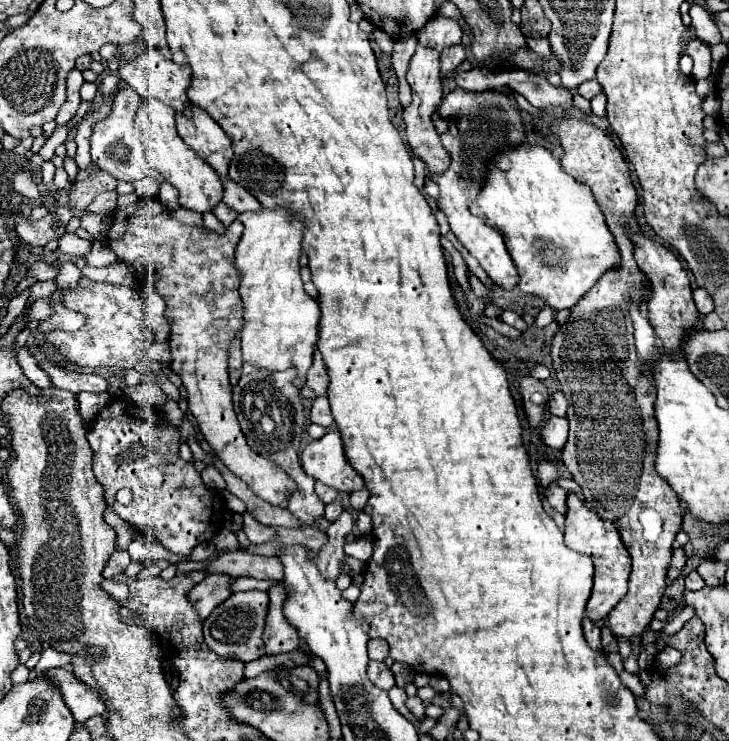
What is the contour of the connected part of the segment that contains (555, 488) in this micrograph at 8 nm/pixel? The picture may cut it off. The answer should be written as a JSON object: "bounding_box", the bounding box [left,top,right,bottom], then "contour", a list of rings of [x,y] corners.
{"bounding_box":[545,483,567,513],"contour":[[[551,483],[551,487],[547,487],[545,491],[549,505],[559,511],[559,513],[567,513],[567,493],[565,489],[561,489],[557,483]]]}

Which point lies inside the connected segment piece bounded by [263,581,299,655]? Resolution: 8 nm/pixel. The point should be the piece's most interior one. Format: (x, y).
(279, 636)

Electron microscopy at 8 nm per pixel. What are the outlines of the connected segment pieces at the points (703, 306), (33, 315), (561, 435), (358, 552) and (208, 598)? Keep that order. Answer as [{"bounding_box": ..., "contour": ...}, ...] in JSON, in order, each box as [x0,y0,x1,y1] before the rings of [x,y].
[{"bounding_box":[693,287,713,315],"contour":[[[697,287],[693,291],[693,299],[695,299],[695,305],[697,305],[697,311],[701,315],[707,315],[713,311],[713,299],[709,297],[709,293],[703,289],[703,287]]]},{"bounding_box":[25,299,51,323],"contour":[[[39,299],[39,301],[35,301],[35,303],[29,307],[25,321],[27,321],[27,323],[29,323],[29,321],[41,321],[41,319],[45,319],[47,315],[51,315],[51,307],[49,307],[47,299]]]},{"bounding_box":[541,417,569,449],"contour":[[[549,417],[545,427],[541,429],[541,439],[545,445],[553,449],[561,449],[567,441],[567,431],[569,431],[569,421],[565,417]]]},{"bounding_box":[344,535,373,563],"contour":[[[359,535],[354,542],[344,545],[344,552],[348,556],[367,563],[373,553],[373,543],[368,536]]]},{"bounding_box":[187,575,231,621],"contour":[[[207,575],[199,585],[195,585],[187,593],[187,599],[189,603],[193,603],[201,621],[205,621],[211,615],[211,611],[231,595],[229,583],[231,577],[227,575]]]}]

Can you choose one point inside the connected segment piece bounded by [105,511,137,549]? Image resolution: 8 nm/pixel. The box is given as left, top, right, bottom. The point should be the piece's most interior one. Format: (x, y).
(125, 533)

